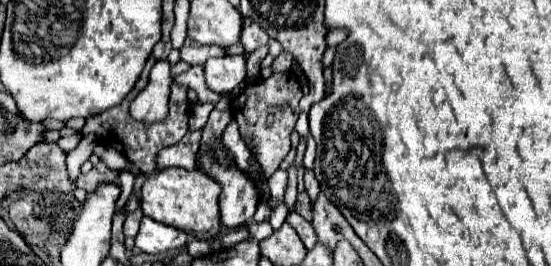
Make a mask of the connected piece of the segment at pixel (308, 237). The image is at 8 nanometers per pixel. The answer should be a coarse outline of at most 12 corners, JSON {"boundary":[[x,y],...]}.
{"boundary":[[296,211],[288,213],[286,223],[294,227],[304,245],[314,245],[312,223]]}

